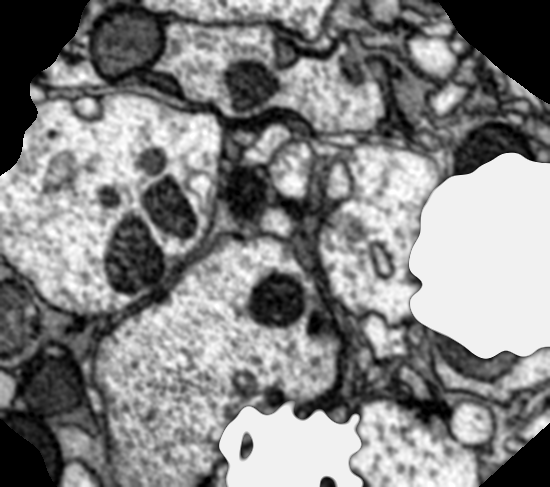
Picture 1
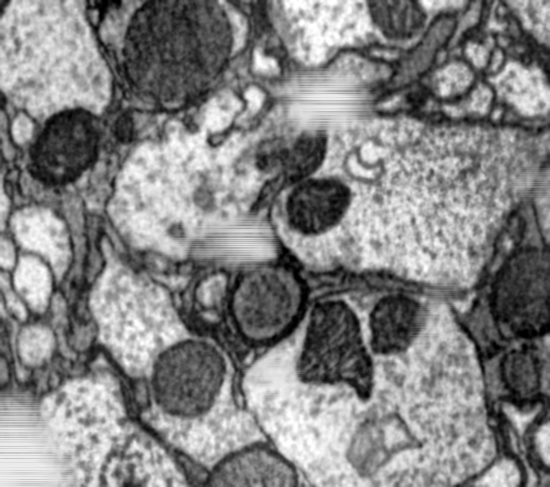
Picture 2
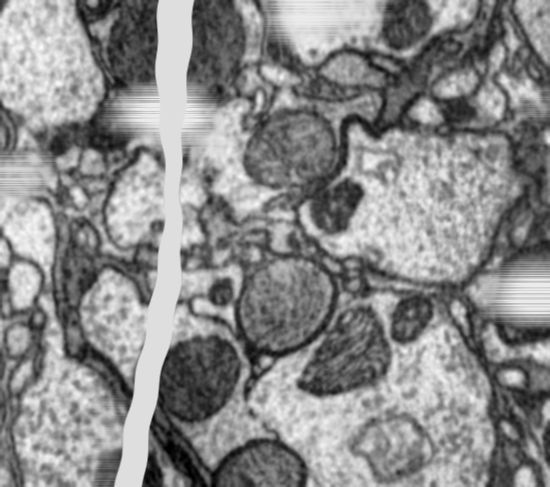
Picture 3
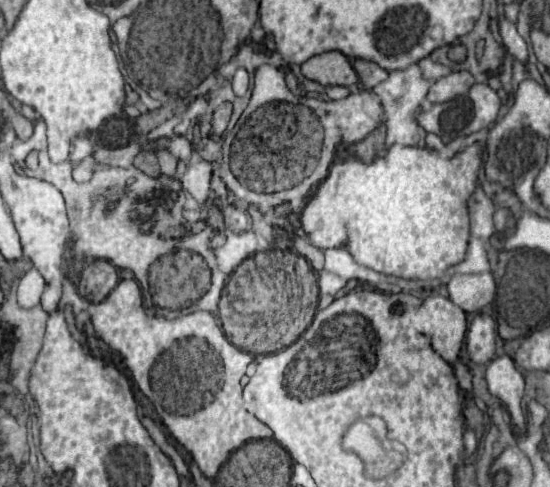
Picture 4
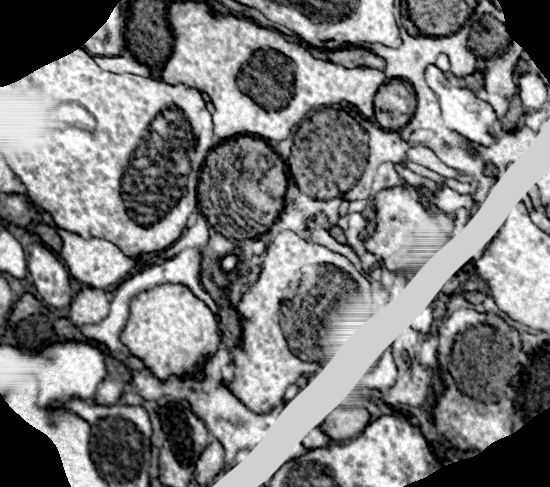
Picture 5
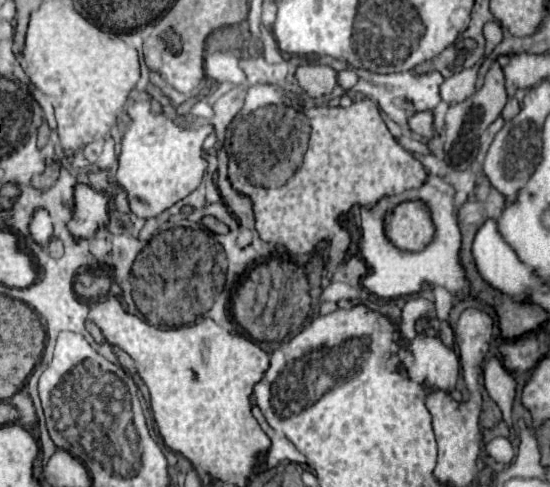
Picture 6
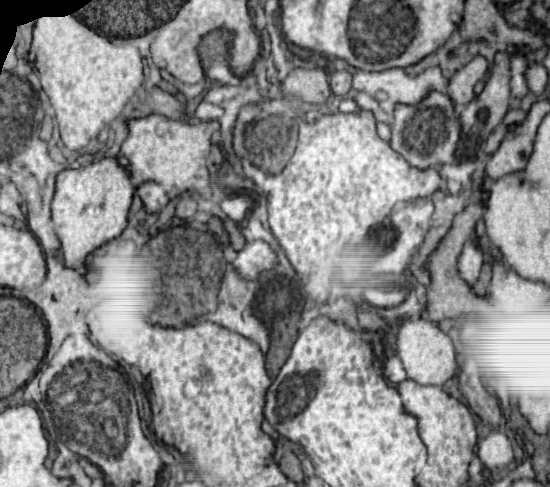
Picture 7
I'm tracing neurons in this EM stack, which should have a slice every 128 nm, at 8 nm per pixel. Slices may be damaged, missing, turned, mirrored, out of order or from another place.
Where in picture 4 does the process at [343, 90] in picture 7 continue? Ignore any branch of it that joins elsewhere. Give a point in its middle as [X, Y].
[371, 74]

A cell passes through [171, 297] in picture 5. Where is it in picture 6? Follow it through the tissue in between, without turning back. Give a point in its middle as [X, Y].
[410, 226]

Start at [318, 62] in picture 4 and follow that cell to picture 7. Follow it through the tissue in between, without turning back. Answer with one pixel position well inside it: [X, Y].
[312, 86]

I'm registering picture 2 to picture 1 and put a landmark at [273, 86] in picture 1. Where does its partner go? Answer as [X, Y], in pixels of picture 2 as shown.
[171, 362]

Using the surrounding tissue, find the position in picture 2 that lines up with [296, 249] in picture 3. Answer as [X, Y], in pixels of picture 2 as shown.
[279, 247]

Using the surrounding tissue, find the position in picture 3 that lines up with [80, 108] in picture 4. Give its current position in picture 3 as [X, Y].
[67, 107]

